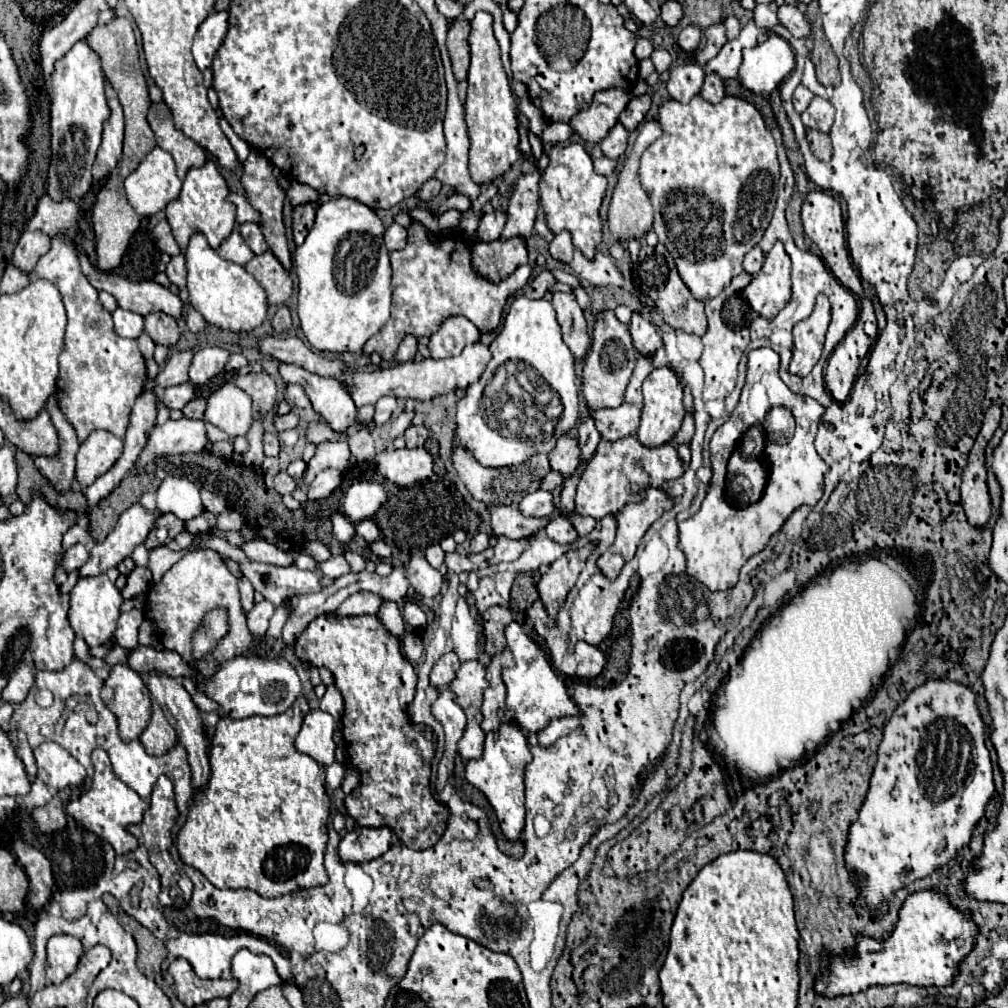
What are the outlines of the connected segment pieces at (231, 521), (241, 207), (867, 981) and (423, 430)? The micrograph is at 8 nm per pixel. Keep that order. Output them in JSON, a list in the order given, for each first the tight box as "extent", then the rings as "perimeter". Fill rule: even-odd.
[{"extent":[216,510,244,530],"perimeter":[[[226,510],[222,514],[218,514],[218,522],[216,522],[216,530],[240,530],[244,526],[244,518],[240,516],[240,512],[236,510]]]},{"extent":[228,194,260,224],"perimeter":[[[228,194],[228,200],[236,206],[236,222],[244,224],[244,222],[258,222],[260,214],[250,206],[246,196],[240,194]]]},{"extent":[814,890,974,998],"perimeter":[[[922,890],[910,894],[900,912],[894,930],[888,938],[878,940],[872,936],[856,934],[856,944],[840,954],[830,954],[824,970],[814,978],[814,992],[824,998],[858,994],[870,986],[912,984],[912,986],[946,986],[954,978],[960,960],[972,948],[974,922],[966,920],[950,902],[936,890]],[[964,942],[962,946],[958,944]]]},{"extent":[404,424,428,448],"perimeter":[[[424,424],[420,426],[408,426],[404,432],[406,438],[406,448],[418,448],[424,446],[424,442],[428,440],[428,428]]]}]

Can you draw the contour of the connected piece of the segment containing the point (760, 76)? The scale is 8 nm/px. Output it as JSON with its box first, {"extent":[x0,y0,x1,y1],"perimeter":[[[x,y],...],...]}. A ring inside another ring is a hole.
{"extent":[738,34,794,94],"perimeter":[[[770,34],[766,42],[744,50],[744,62],[740,66],[738,78],[750,92],[770,94],[792,70],[794,52],[790,44],[784,38]]]}

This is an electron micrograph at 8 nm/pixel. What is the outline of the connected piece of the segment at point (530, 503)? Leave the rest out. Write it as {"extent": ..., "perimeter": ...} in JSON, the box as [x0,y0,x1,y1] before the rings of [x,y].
{"extent":[518,490,556,516],"perimeter":[[[536,490],[524,496],[518,508],[522,510],[522,514],[528,514],[528,516],[552,516],[556,512],[554,494],[548,490]]]}

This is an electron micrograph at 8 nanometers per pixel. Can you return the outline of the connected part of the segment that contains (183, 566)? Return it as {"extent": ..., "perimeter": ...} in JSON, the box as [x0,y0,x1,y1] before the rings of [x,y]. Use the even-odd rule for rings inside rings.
{"extent":[148,548,252,682],"perimeter":[[[198,548],[186,552],[164,576],[158,584],[148,588],[148,612],[156,620],[156,638],[166,646],[166,650],[174,650],[182,656],[182,660],[196,672],[196,678],[208,682],[222,664],[232,658],[244,656],[246,650],[252,646],[252,634],[246,626],[246,614],[240,604],[240,590],[238,580],[226,568],[222,556],[208,548]],[[210,610],[226,610],[228,614],[228,634],[220,638],[214,648],[204,654],[202,658],[194,658],[192,654],[192,638],[202,626],[206,614]]]}

